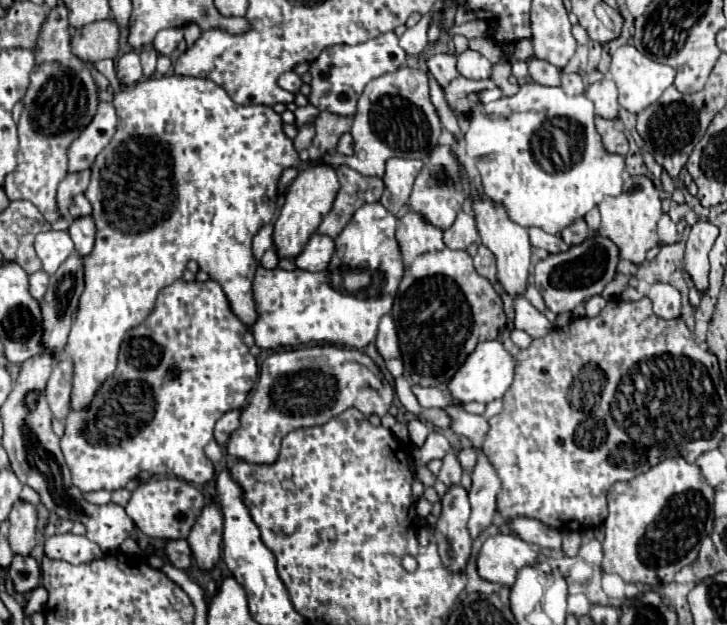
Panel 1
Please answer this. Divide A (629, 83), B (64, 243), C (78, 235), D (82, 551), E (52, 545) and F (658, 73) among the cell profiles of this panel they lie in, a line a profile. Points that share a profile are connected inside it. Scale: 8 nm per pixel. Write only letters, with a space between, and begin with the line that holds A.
A F
B
C
D E

